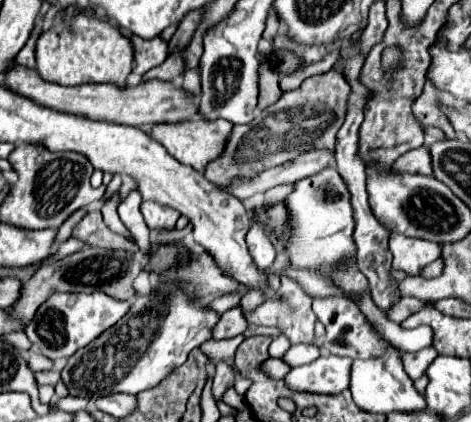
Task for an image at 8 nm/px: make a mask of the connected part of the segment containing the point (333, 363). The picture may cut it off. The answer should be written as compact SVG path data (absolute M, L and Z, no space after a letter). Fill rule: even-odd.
M321 354L317 360L295 366L283 378L291 390L311 394L339 394L349 388L351 360L335 354Z

